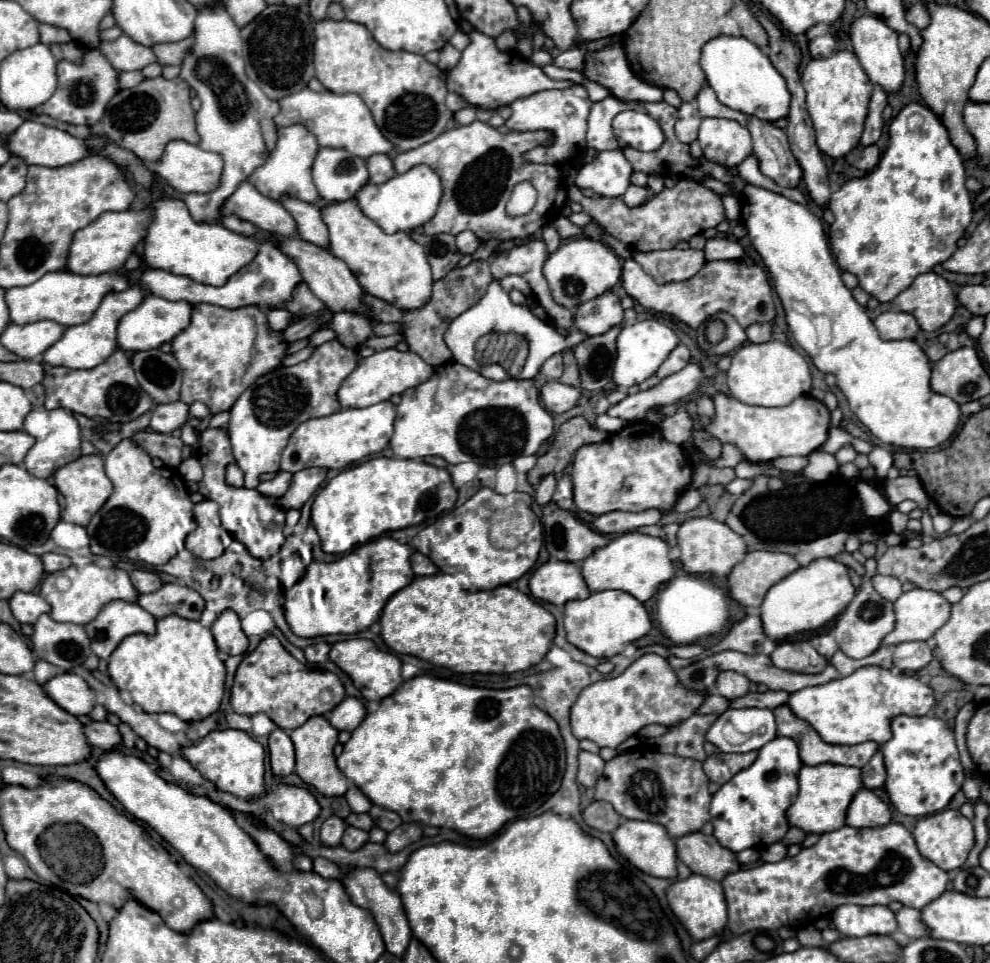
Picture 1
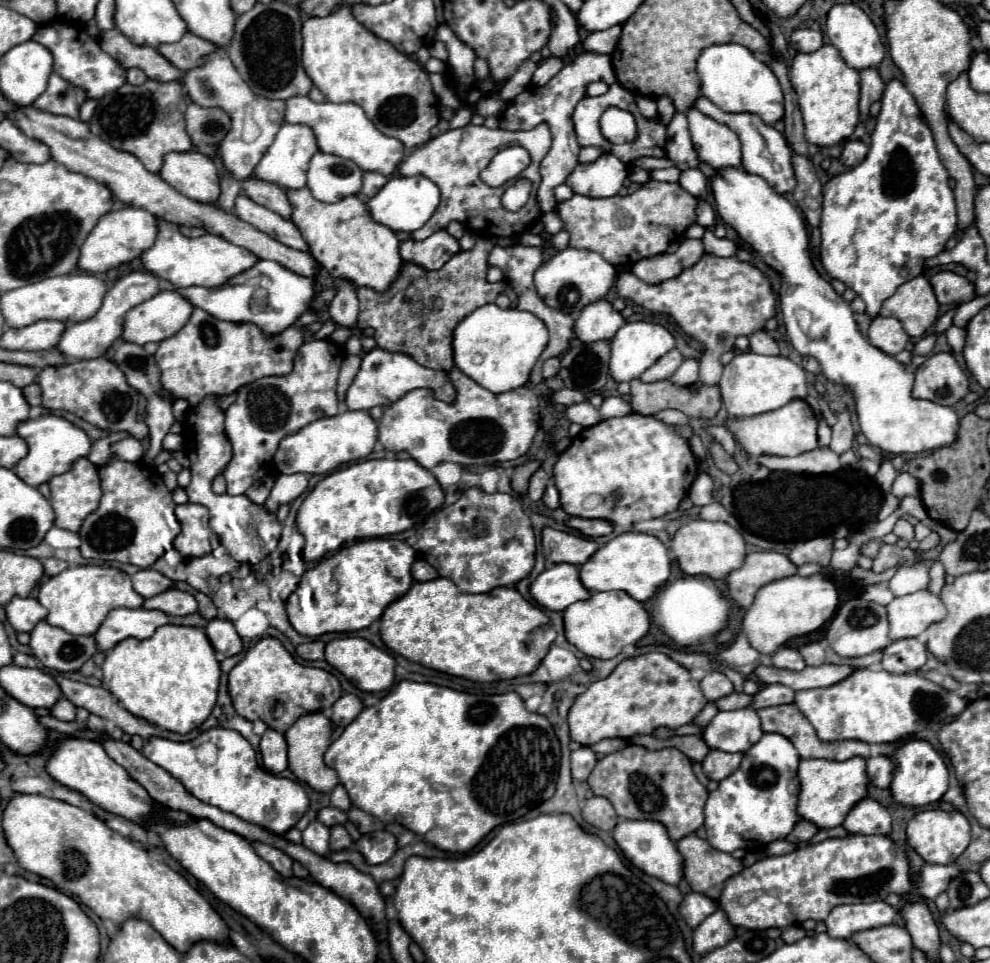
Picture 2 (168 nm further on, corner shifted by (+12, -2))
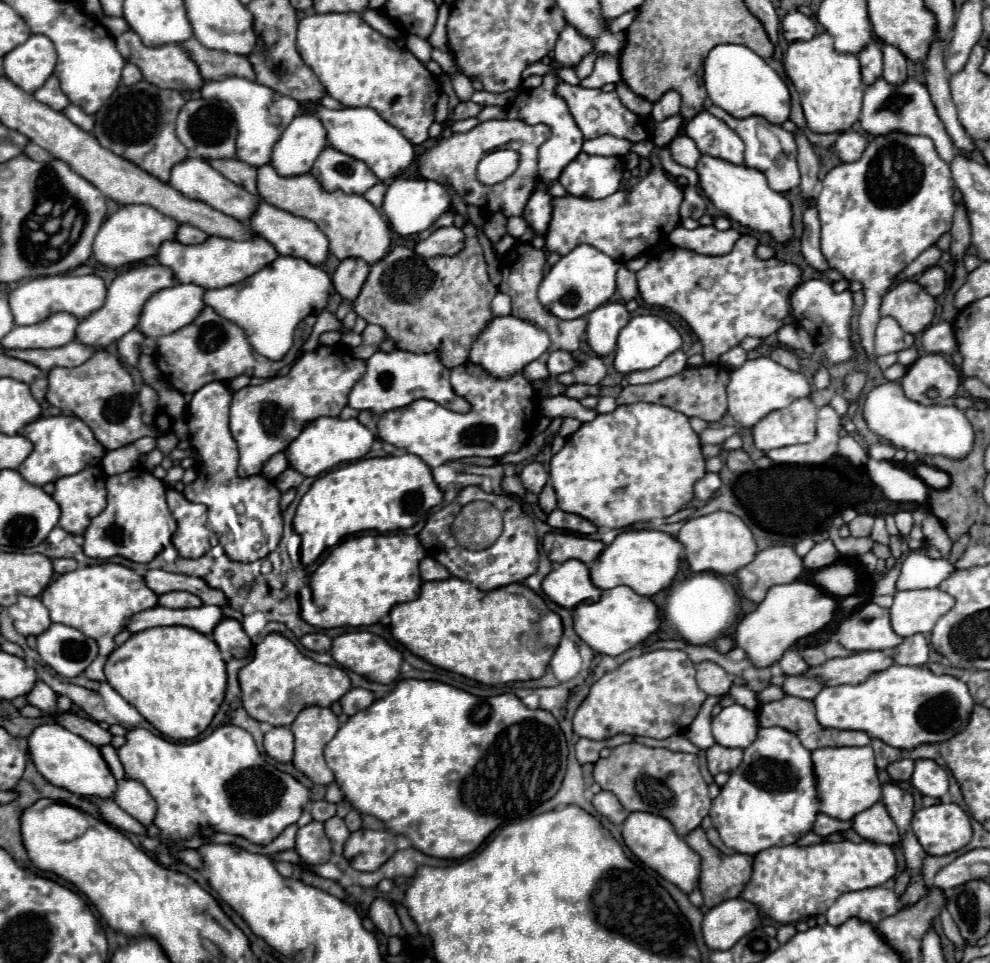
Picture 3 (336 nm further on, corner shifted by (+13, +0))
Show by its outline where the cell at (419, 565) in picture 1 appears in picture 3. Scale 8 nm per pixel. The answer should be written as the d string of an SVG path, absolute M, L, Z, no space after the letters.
M424 558L420 564L420 572L422 572L422 580L446 580L450 578L450 572L434 558Z

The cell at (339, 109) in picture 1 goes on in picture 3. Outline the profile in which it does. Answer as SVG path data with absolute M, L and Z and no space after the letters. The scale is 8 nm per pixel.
M316 106L314 114L322 120L328 132L328 144L348 156L356 156L356 160L364 160L364 164L368 164L368 168L372 168L372 172L380 180L390 180L400 176L414 162L414 144L406 140L398 128L388 124L372 108L328 110L324 106Z

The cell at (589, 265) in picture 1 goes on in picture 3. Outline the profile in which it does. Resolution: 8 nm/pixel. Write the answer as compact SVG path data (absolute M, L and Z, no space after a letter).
M580 244L570 254L562 256L552 266L552 270L544 276L538 290L538 300L548 312L552 312L560 320L574 320L574 318L588 316L598 306L606 304L610 296L616 292L618 268L620 262L616 262L614 258L602 254L600 250L588 244Z

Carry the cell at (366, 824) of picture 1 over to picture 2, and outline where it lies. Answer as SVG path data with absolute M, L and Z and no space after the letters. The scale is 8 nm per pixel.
M329 806L329 808L323 808L323 810L317 814L317 820L331 828L331 826L337 826L337 824L345 824L345 822L347 822L347 814L345 814L343 810L337 810L337 808Z

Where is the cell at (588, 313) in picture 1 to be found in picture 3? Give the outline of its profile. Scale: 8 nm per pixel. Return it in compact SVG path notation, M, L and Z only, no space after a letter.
M606 302L588 314L588 344L596 356L608 356L616 350L616 338L628 324L630 314L620 302Z

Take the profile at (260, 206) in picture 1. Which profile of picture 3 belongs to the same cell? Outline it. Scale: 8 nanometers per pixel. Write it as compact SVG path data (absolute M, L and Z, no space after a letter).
M260 202L256 214L252 216L250 220L250 228L266 238L276 250L280 256L294 256L294 258L302 258L314 266L320 266L326 262L328 258L328 238L324 236L324 232L312 222L312 220L306 220L306 218L300 218L300 216L294 216L286 210L280 210L268 202Z

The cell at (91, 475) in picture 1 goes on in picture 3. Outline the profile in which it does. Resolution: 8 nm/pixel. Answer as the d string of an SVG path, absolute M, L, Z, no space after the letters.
M88 466L78 474L56 480L56 490L52 496L60 504L60 510L62 510L58 526L70 534L82 534L88 528L90 520L98 516L106 506L106 486L104 484L106 484L106 478L100 466Z

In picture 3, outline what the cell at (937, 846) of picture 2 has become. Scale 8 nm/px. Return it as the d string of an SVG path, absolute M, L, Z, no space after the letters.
M952 802L920 808L912 816L912 830L926 854L942 856L964 848L972 838L966 812Z

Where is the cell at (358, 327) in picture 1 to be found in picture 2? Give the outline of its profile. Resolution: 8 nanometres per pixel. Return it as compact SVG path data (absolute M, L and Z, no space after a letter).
M341 280L341 286L329 306L331 320L337 326L343 328L353 328L357 324L357 312L359 312L359 302L355 296L355 286L351 282Z

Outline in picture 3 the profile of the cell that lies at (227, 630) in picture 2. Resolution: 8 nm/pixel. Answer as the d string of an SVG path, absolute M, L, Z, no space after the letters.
M224 618L212 632L214 642L224 654L234 658L246 658L252 652L252 640L246 636L242 624L232 618Z

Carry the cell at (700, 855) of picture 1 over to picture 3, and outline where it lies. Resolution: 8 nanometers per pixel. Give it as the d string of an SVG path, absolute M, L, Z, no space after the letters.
M702 828L692 830L686 836L688 846L700 854L702 858L702 874L700 874L700 892L704 896L704 904L708 908L718 906L722 900L730 900L730 898L738 898L740 892L744 890L744 886L748 884L750 876L752 876L752 858L748 854L722 854L718 848L714 848L708 838L706 832Z

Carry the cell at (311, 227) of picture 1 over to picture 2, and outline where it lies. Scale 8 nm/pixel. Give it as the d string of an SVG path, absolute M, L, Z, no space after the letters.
M247 178L243 182L243 192L257 204L277 212L279 216L283 216L285 220L291 220L293 218L293 208L291 208L291 202L287 198L287 192L279 186L273 186L269 182L261 182L261 180L255 180L255 178Z

